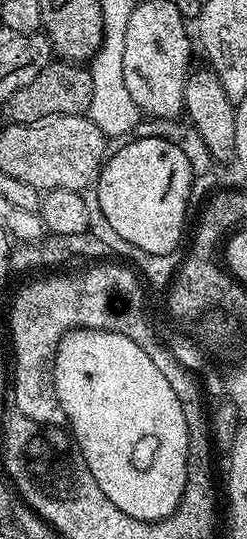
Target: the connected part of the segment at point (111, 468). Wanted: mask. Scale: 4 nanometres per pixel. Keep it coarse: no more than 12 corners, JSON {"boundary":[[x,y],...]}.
{"boundary":[[77,328],[52,379],[75,449],[135,522],[172,517],[188,425],[154,360]]}

